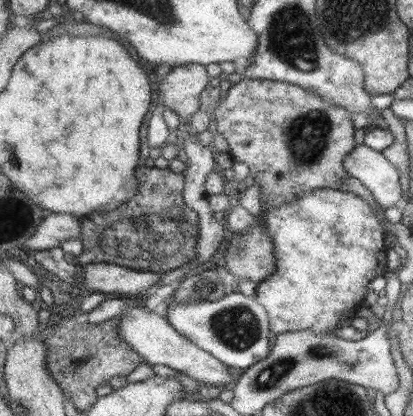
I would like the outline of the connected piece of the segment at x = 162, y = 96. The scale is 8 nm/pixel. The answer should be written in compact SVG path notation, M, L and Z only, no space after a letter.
M183 64L170 69L155 83L155 98L167 109L187 121L196 113L199 95L205 89L209 76L204 66Z

